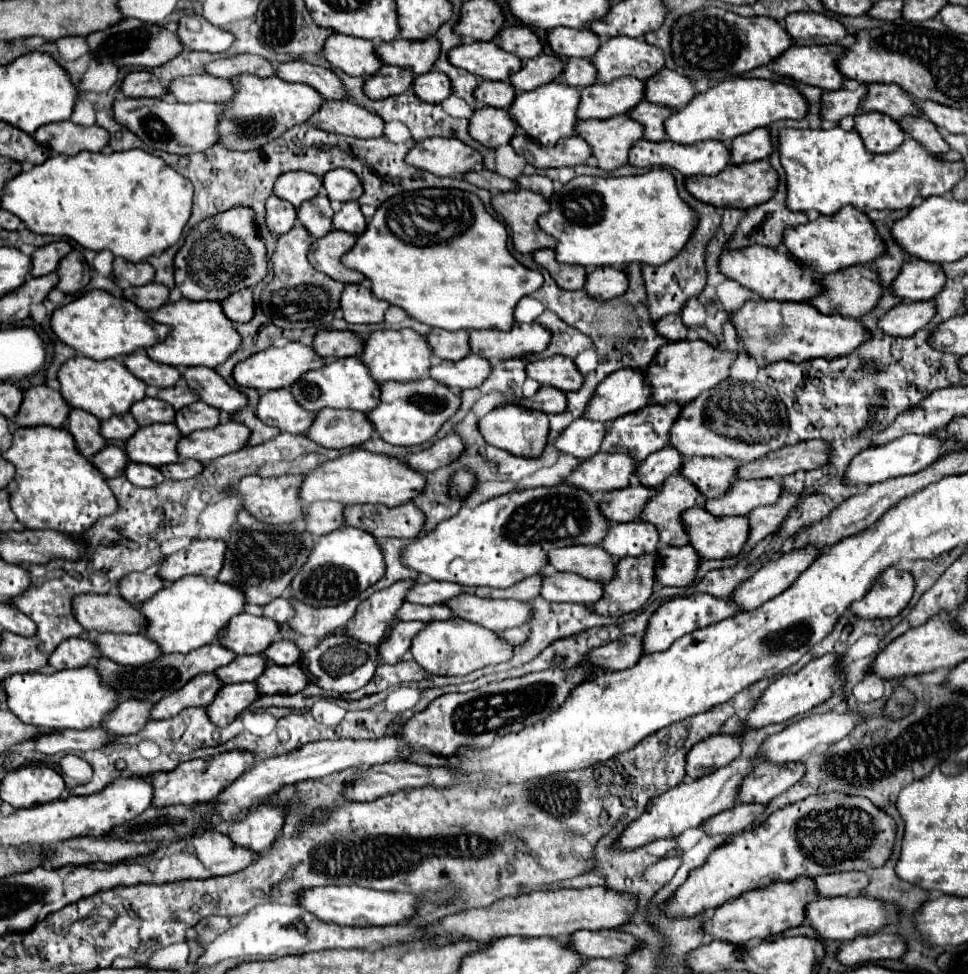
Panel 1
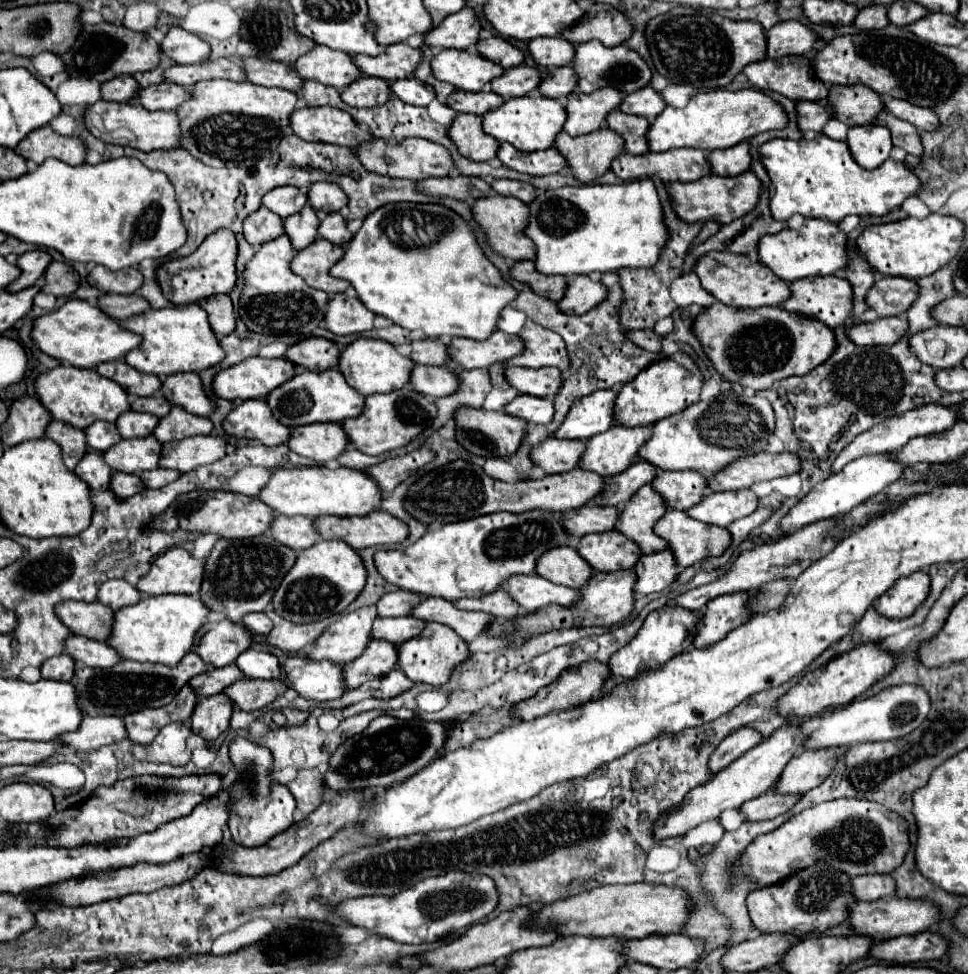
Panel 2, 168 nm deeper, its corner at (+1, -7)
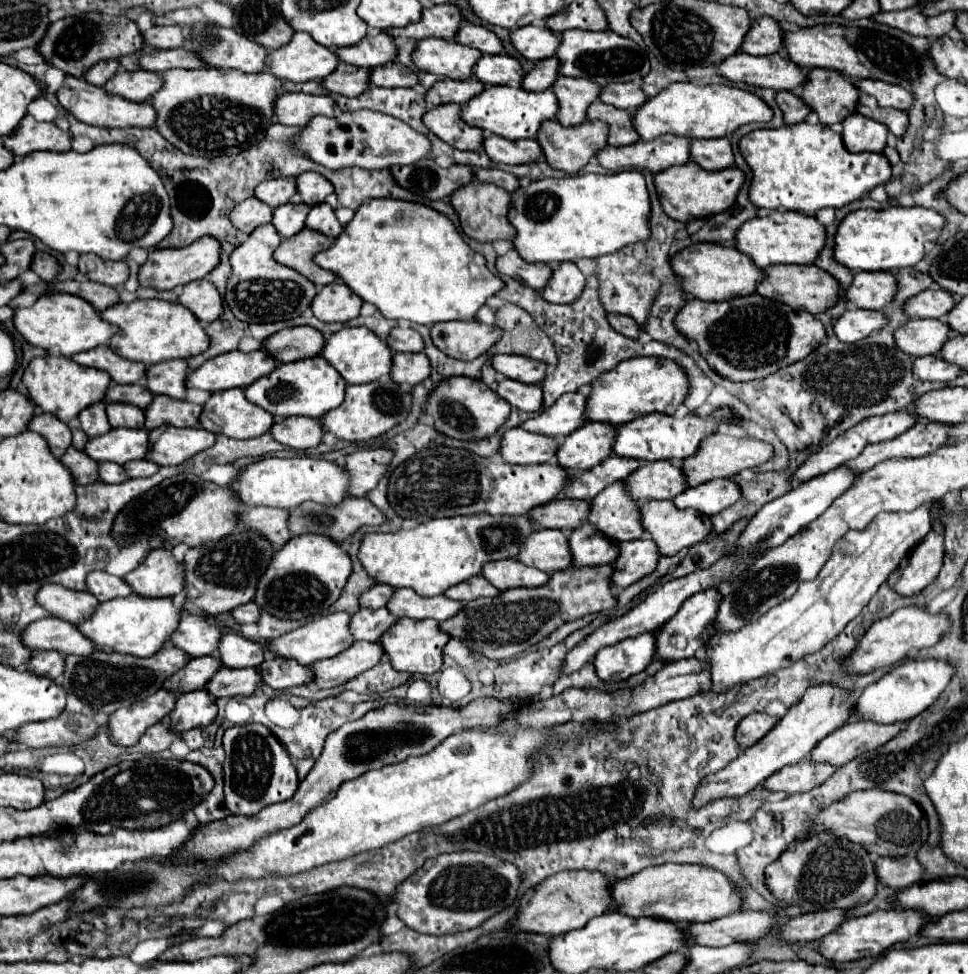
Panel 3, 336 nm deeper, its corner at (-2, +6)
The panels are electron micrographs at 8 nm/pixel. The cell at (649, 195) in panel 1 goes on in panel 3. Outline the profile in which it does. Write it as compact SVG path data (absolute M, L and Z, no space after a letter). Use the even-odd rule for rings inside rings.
M624 170L618 174L582 174L582 176L566 176L566 178L544 178L538 182L530 182L520 186L512 194L512 206L508 212L508 220L516 228L514 248L526 262L574 262L582 258L598 258L604 254L612 254L622 250L624 246L646 242L650 238L648 232L648 216L650 216L650 194L646 190L644 174L638 170Z

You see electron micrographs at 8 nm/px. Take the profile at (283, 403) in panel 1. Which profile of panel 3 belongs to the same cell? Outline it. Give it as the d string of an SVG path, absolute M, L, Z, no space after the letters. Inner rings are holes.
M232 388L214 392L204 404L200 426L230 438L256 438L272 430L274 416L244 398L244 390Z

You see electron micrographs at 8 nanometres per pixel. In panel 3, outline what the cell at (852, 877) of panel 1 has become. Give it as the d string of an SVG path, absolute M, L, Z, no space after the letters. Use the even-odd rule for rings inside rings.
M914 856L902 858L878 858L876 860L878 882L890 886L892 890L902 890L924 878L924 868L916 862Z

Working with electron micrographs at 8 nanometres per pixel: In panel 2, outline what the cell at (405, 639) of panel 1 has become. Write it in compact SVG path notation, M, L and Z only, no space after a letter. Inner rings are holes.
M371 641L361 657L353 659L343 669L343 689L357 689L365 681L387 675L397 665L397 651L391 643Z

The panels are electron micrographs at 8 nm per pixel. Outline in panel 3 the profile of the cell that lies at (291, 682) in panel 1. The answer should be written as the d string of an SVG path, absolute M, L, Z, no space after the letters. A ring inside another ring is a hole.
M220 668L214 678L206 684L206 690L220 698L220 696L252 696L262 686L260 670L258 668Z

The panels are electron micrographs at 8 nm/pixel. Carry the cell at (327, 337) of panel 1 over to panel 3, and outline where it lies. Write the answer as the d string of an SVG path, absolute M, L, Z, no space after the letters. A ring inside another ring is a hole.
M298 326L288 328L272 334L264 348L278 360L278 362L296 362L302 358L318 356L324 348L324 336L312 326Z

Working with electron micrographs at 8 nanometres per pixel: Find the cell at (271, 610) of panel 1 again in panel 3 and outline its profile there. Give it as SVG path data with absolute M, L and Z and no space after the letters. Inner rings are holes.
M248 602L248 604L244 604L244 606L234 608L232 614L234 614L236 622L240 622L240 624L258 622L258 618L260 618L260 606L256 606L254 602Z

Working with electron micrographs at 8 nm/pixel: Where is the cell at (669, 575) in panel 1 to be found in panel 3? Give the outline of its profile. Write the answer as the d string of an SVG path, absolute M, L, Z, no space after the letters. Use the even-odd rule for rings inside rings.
M640 538L632 542L620 542L620 556L616 558L612 584L618 588L626 588L644 576L652 574L658 566L658 546L650 538Z

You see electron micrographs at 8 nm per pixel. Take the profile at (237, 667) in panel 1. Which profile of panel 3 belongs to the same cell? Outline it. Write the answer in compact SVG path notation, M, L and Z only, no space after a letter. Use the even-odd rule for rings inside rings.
M216 656L192 658L180 672L176 672L172 678L168 678L168 682L164 682L164 688L172 690L176 694L200 690L218 672L220 666L222 666L222 662Z

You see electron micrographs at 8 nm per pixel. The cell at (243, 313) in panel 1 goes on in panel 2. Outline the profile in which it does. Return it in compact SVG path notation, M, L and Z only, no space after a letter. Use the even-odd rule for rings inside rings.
M213 295L209 299L201 299L199 307L207 311L209 325L217 337L229 335L235 329L235 315L229 295Z

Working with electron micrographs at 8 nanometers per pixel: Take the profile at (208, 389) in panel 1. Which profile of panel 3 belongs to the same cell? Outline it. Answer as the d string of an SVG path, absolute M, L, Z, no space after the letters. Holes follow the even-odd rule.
M166 360L148 368L148 390L152 394L166 394L170 398L184 400L186 398L186 376L188 364L186 360Z

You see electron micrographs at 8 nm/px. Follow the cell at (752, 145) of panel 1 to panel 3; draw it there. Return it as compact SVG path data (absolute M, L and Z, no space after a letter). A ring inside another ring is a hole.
M728 138L692 140L692 160L706 170L722 170L734 164L734 152Z

